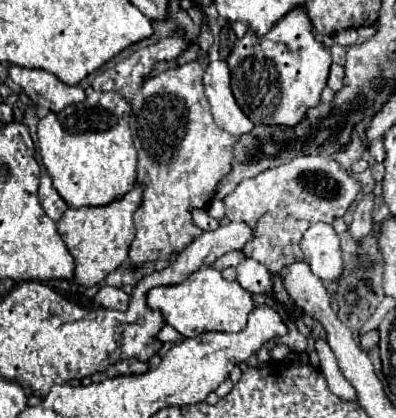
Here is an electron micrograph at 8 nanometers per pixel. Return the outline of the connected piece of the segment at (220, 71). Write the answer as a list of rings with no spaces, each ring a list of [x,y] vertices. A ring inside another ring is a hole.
[[[210,62],[204,74],[206,98],[212,106],[214,122],[228,134],[240,138],[250,134],[254,124],[246,118],[246,114],[236,104],[230,86],[231,74],[226,62]]]

